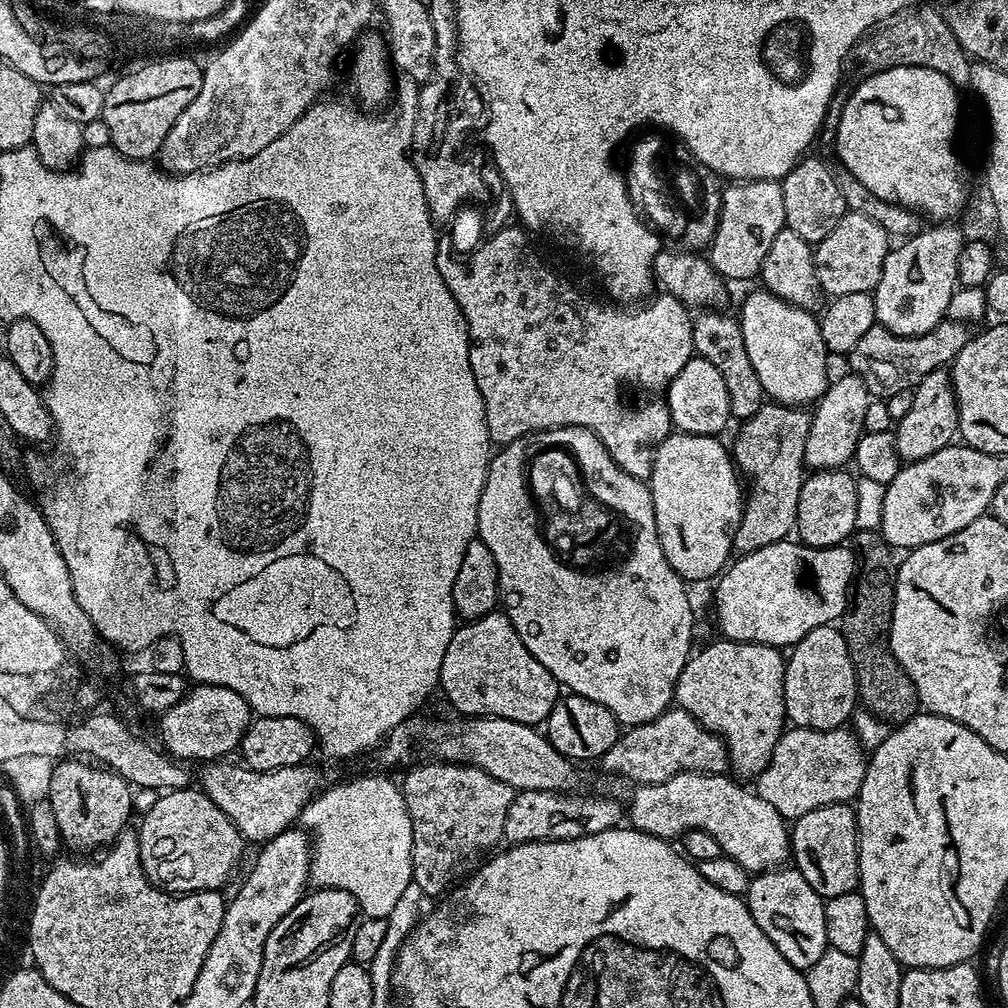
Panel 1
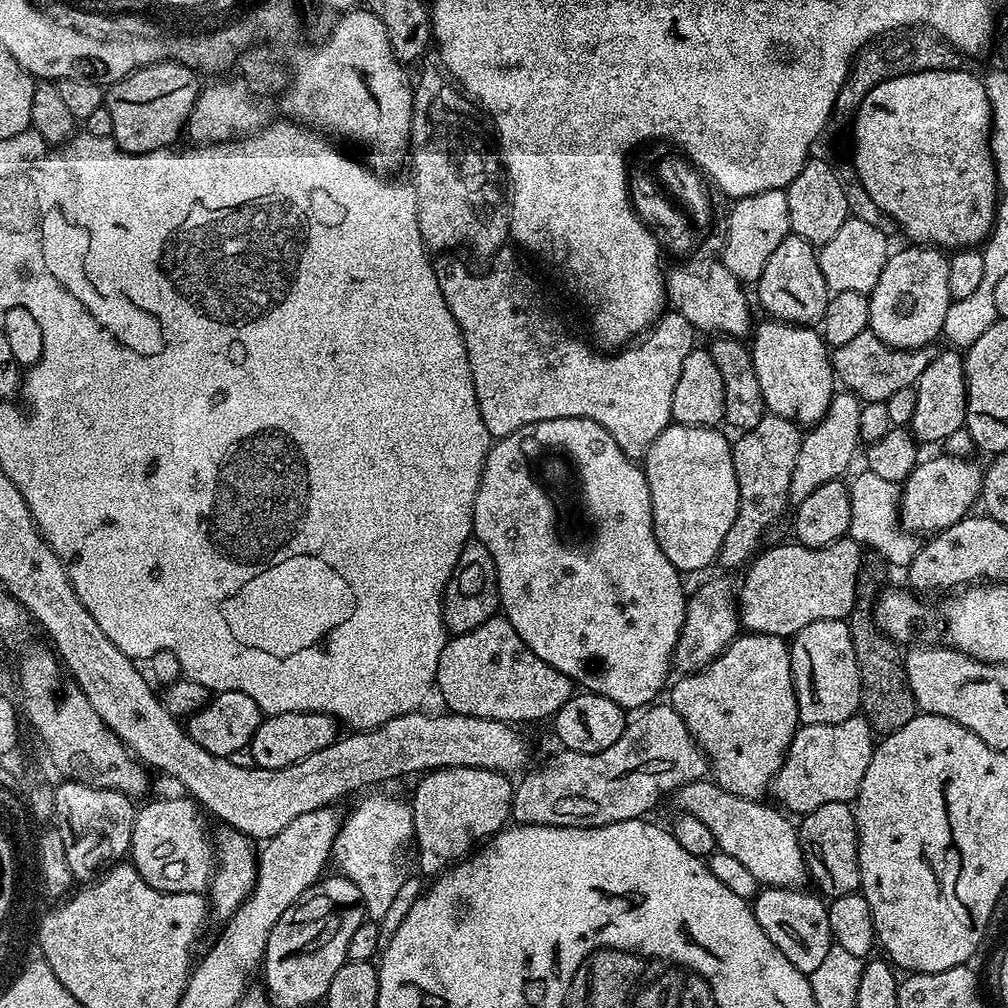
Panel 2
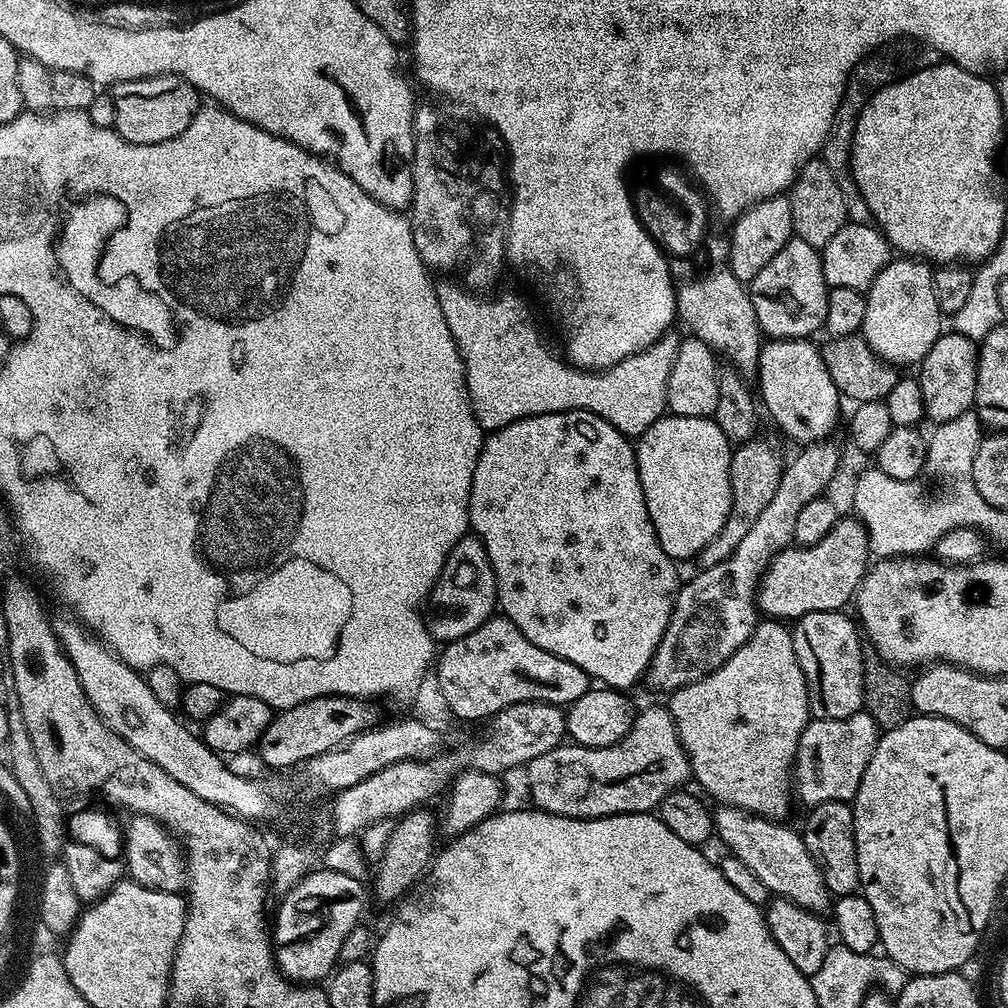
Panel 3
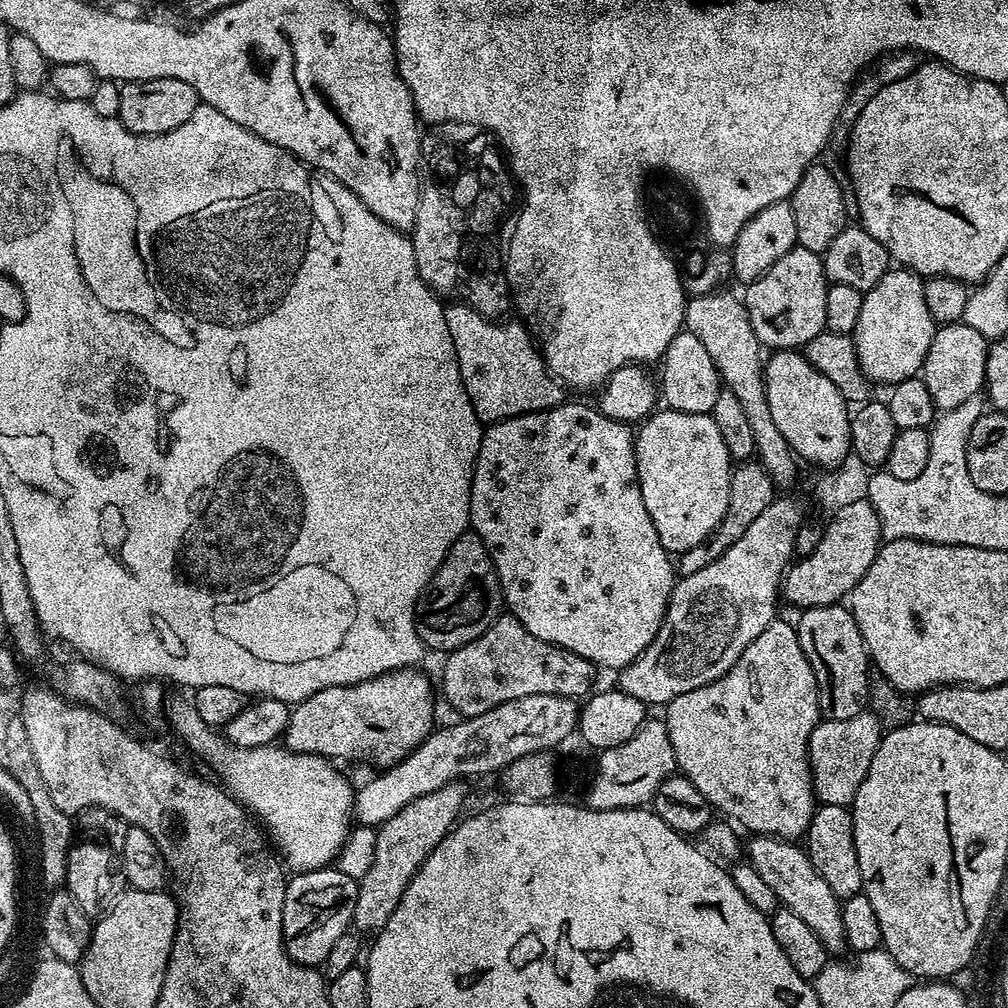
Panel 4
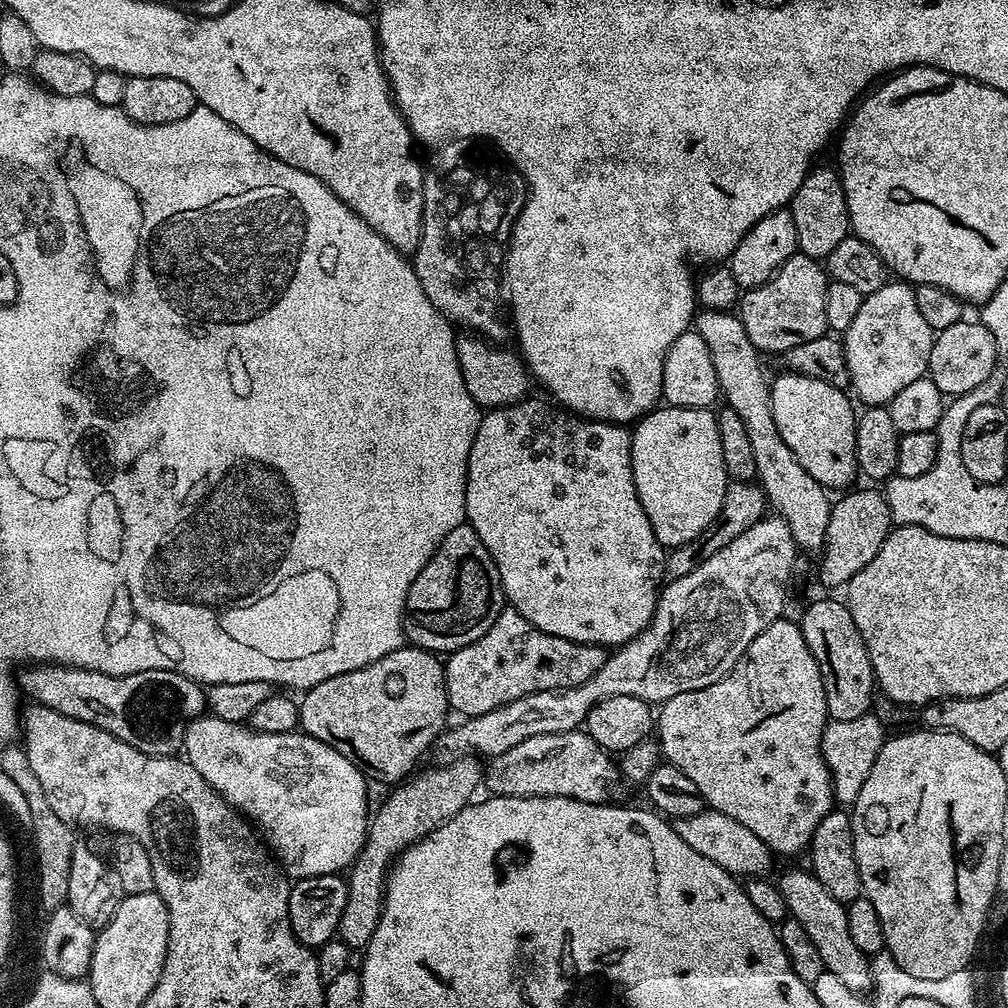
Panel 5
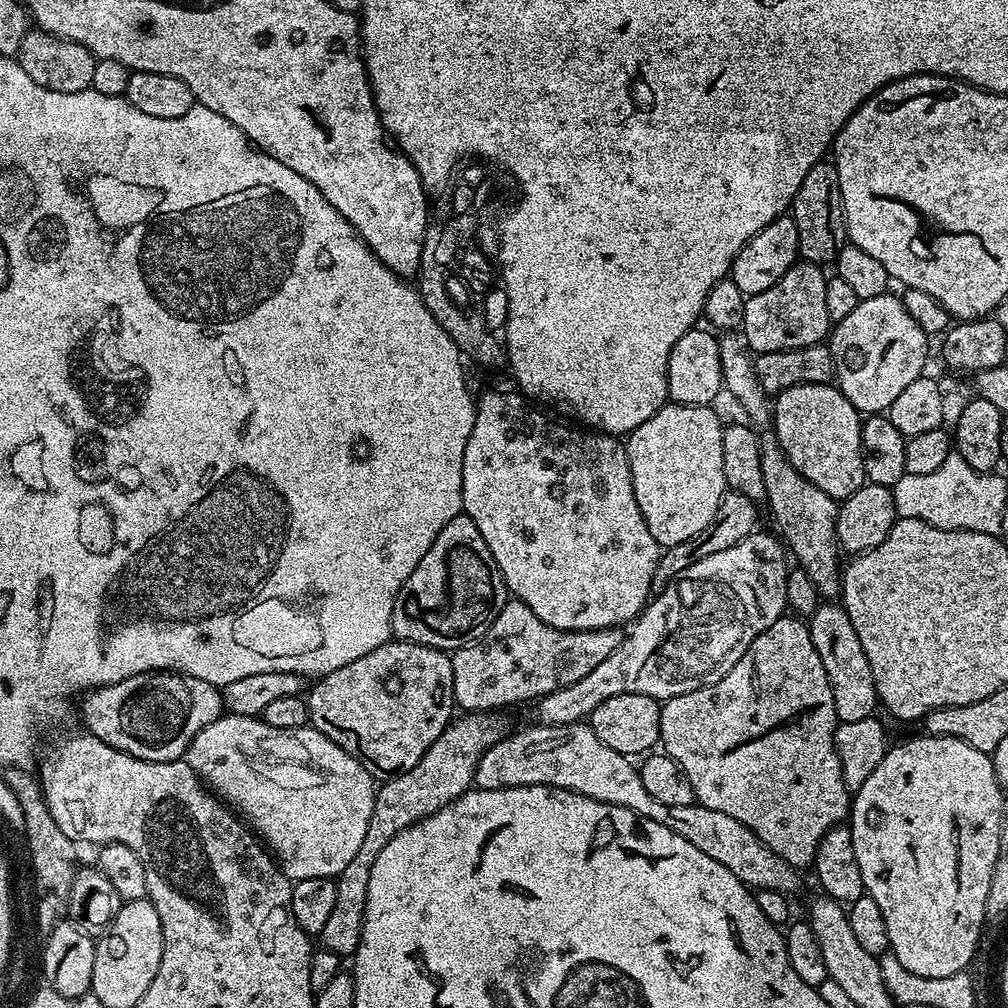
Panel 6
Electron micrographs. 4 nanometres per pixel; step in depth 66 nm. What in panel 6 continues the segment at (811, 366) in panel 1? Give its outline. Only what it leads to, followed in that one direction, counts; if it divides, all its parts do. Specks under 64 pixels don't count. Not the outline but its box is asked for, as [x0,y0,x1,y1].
[774,384,865,502]

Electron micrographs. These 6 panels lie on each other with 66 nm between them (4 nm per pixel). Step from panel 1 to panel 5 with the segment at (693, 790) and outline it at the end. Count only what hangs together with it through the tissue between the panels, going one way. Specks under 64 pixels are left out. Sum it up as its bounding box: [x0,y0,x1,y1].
[778,868,872,994]

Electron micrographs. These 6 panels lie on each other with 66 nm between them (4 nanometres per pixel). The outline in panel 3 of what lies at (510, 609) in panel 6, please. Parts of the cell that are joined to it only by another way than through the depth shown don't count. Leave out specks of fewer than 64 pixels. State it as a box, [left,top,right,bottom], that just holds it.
[434,614,590,721]

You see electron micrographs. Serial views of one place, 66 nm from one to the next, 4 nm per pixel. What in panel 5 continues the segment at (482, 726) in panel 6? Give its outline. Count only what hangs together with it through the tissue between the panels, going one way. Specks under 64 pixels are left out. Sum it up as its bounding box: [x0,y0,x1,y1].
[338,756,482,948]

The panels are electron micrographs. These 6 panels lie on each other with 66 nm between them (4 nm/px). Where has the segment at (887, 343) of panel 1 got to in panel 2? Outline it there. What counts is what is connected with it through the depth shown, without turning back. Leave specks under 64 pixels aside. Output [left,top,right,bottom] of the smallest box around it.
[831,330,937,402]

